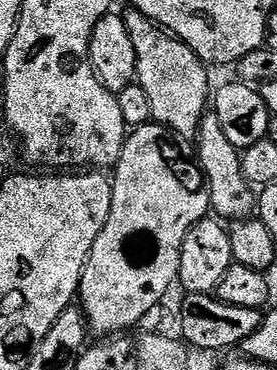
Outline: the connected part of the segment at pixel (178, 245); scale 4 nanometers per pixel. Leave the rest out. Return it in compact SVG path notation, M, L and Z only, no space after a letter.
M141 125L126 136L121 158L112 170L111 215L99 239L95 239L79 290L79 305L85 314L87 328L90 334L97 336L98 333L98 338L128 334L132 325L139 324L168 295L169 288L178 284L179 259L187 231L210 216L209 190L200 164L193 159L188 161L176 144L180 145L165 126Z

